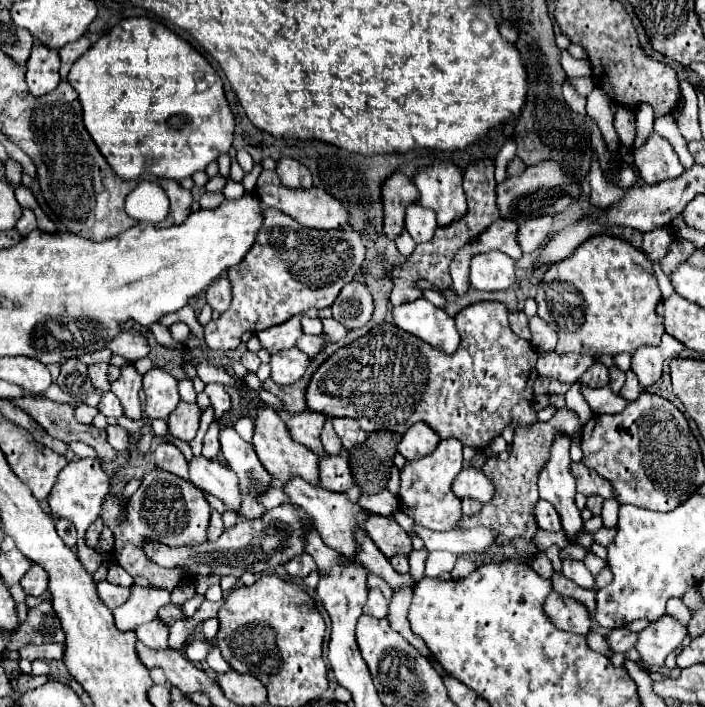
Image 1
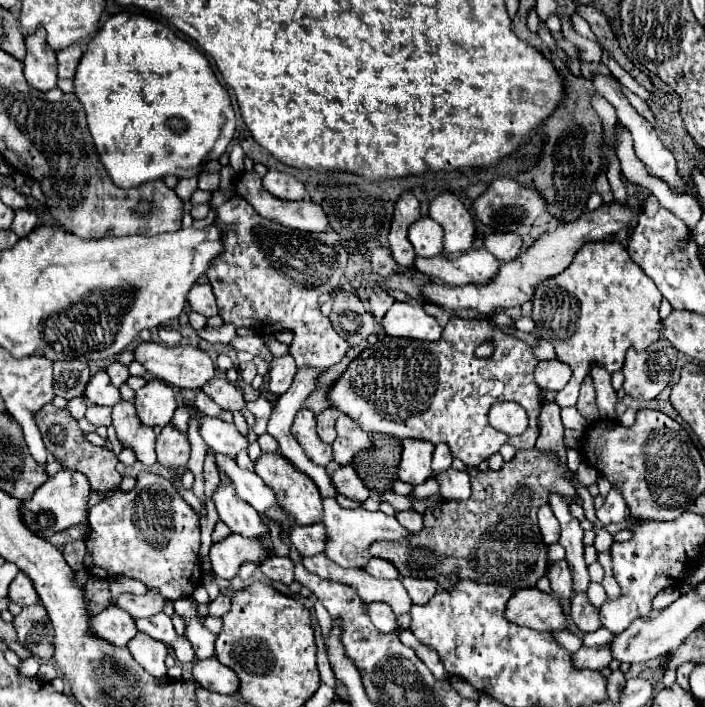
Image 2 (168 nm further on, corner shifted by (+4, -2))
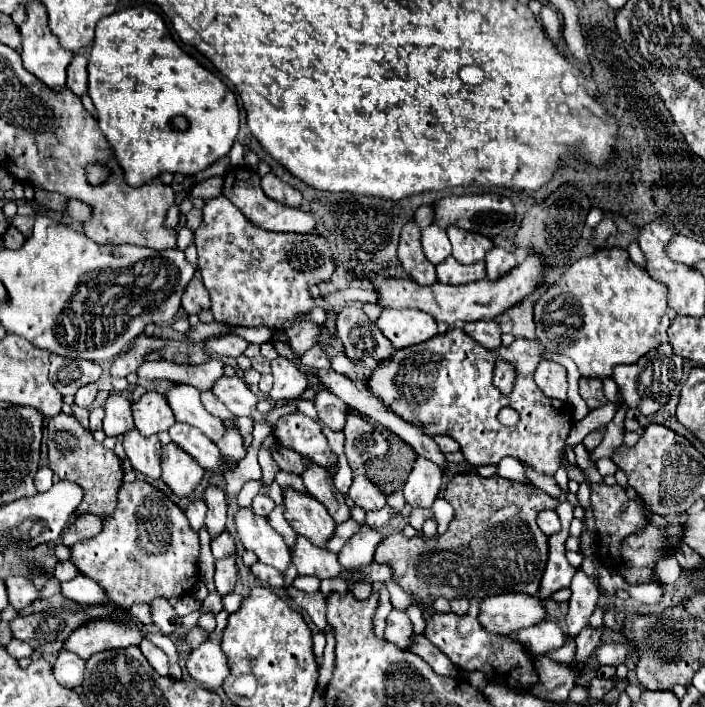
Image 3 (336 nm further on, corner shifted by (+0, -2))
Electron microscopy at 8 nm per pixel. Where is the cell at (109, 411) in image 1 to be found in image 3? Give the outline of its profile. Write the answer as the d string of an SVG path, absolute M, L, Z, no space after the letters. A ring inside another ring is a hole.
M103 407L91 409L91 413L89 413L89 431L97 431L97 429L101 429L101 425L103 425L103 417L105 417Z

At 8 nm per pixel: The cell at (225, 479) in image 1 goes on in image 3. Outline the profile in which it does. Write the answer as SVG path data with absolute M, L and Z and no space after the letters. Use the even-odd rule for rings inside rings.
M239 509L235 515L235 527L245 549L253 551L261 563L285 573L291 565L289 547L265 517L257 517L253 509Z

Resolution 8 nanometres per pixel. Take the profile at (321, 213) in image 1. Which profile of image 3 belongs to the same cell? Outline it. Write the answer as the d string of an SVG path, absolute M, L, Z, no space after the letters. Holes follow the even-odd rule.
M245 167L229 169L225 173L225 183L223 183L221 195L225 195L247 217L247 221L251 221L253 225L257 225L265 231L273 231L273 233L309 233L309 231L315 229L315 219L313 219L311 213L305 213L301 209L291 209L287 205L279 205L277 201L271 201L269 197L265 197L265 193L259 189L259 175L251 169L245 169Z

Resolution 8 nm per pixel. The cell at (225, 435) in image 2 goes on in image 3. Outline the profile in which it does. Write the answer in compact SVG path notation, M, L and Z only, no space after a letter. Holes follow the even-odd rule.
M173 385L171 389L167 389L165 393L175 419L187 425L193 425L197 429L201 429L211 441L219 441L221 435L225 433L223 421L213 417L199 399L199 391L195 387L189 385Z

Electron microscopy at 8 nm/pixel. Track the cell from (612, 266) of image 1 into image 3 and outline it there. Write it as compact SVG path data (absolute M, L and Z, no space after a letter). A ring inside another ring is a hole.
M599 249L593 255L581 257L575 263L571 263L569 269L539 297L539 301L535 303L537 339L545 351L571 357L583 377L605 379L613 373L615 365L637 363L647 351L667 341L669 319L665 311L665 285L651 281L651 277L631 261L625 249Z

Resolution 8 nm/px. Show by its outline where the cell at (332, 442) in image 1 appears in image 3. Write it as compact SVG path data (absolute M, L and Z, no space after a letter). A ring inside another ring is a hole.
M323 391L323 393L317 393L313 397L313 403L315 403L315 409L317 409L319 419L331 431L341 431L343 429L345 417L347 417L347 405L339 397L335 397L329 391Z

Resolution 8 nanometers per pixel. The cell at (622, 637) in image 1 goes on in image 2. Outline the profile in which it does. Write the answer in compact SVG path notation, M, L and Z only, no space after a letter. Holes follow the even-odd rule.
M607 643L607 645L599 645L599 647L583 647L577 653L573 653L573 661L575 661L577 669L581 667L581 669L603 671L613 661L611 645Z

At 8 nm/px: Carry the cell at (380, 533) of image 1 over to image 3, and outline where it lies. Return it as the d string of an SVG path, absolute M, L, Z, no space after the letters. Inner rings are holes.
M475 473L465 475L461 483L461 497L469 507L455 507L455 477L445 489L445 499L455 509L455 519L449 523L449 529L441 537L431 541L423 537L405 537L389 535L377 545L375 561L385 563L393 571L393 581L411 597L411 601L421 603L427 597L437 599L483 599L507 591L537 595L539 581L547 563L547 535L537 527L537 513L541 509L555 509L557 499L549 497L545 491L531 485L521 485L503 477L479 477Z

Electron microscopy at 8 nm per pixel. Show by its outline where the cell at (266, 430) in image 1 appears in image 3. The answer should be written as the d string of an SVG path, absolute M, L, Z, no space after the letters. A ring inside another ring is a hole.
M283 489L285 497L285 519L289 525L307 537L315 547L325 549L327 541L335 533L335 523L331 521L331 515L319 501L315 501L311 495L297 493L293 489Z

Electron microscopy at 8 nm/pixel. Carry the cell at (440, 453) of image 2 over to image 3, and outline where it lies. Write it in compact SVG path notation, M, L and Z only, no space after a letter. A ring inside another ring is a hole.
M435 435L433 439L435 439L435 443L439 445L439 449L441 449L443 453L455 453L455 451L459 451L459 443L457 443L453 437L447 437L447 435Z

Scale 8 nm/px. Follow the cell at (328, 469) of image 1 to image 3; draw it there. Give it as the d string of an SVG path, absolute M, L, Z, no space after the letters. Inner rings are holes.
M357 475L353 479L349 497L355 501L357 507L361 507L365 511L377 511L377 509L383 509L387 505L385 495L365 475Z

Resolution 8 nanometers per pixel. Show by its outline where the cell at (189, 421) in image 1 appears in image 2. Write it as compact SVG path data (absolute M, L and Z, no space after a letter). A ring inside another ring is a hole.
M173 423L163 427L157 437L157 461L169 469L179 469L189 461L189 441L183 431L179 431Z

